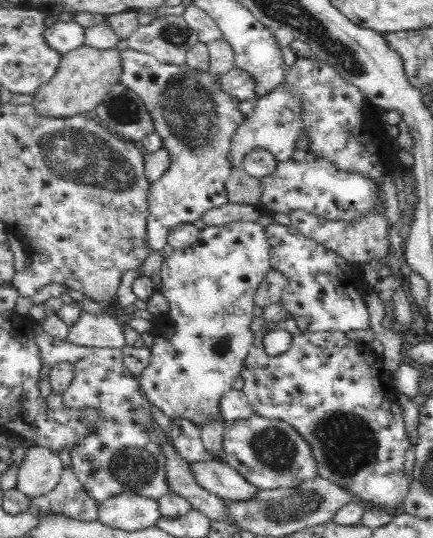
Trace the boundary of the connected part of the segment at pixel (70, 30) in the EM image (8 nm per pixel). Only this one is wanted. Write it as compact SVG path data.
M54 22L46 26L42 38L46 45L60 55L76 50L84 45L84 28L71 22Z

